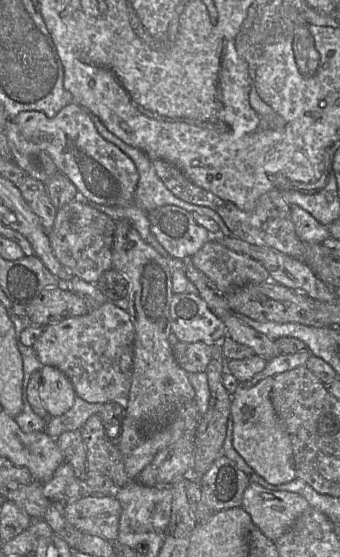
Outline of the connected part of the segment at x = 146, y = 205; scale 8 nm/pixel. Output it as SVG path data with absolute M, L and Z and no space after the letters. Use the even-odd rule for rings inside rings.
M88 112L90 119L94 123L97 131L99 134L108 142L114 144L117 146L121 151L123 151L128 157L132 159L132 161L135 163L138 173L139 173L139 180L137 184L137 188L135 191L134 196L134 202L132 205L128 207L110 207L105 205L99 205L95 204L93 202L88 202L91 206L98 209L100 212L105 213L110 218L112 218L114 221L120 221L120 220L127 220L129 221L132 226L139 232L141 238L151 245L168 263L171 269L171 272L173 272L174 268L183 268L181 260L178 260L174 257L172 257L165 249L164 247L157 241L155 236L150 230L150 223L148 220L148 214L152 210L165 206L165 205L175 205L177 207L180 207L188 212L197 212L201 215L207 216L211 219L213 219L220 227L221 235L224 237L230 237L233 236L229 228L224 223L223 219L220 217L220 215L212 210L209 207L206 206L197 206L188 202L185 202L178 197L176 197L162 182L162 180L159 178L159 176L156 173L156 170L154 168L154 165L152 164L151 160L148 158L148 156L140 149L135 148L133 146L130 146L123 142L121 139L119 139L117 136L115 136L113 133L111 133L106 126L102 123L102 121L94 114Z

